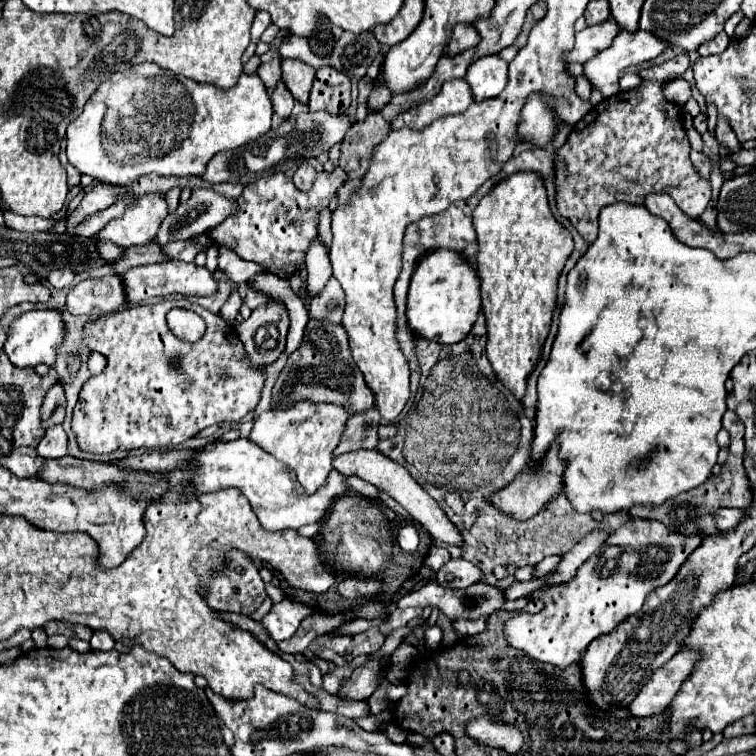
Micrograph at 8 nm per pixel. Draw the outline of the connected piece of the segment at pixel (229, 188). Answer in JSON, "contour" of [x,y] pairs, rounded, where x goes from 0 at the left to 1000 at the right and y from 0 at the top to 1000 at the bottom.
{"contour":[[[299,242],[299,245],[283,245],[286,255],[291,255],[294,261],[307,261],[307,263],[315,263],[315,258],[320,255],[323,245],[312,245],[312,242]]]}

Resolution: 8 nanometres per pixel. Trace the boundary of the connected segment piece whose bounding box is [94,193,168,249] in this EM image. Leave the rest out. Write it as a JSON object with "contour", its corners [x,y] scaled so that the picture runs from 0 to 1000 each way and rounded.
{"contour":[[[188,258],[183,266],[167,276],[167,282],[156,290],[140,295],[140,300],[124,313],[127,319],[146,319],[159,329],[169,329],[175,324],[193,324],[201,321],[212,292],[222,284],[217,258]]]}

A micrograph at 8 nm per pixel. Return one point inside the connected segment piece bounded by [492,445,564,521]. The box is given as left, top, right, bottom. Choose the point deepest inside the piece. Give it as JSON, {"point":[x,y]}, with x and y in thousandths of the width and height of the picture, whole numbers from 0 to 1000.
{"point":[696,655]}

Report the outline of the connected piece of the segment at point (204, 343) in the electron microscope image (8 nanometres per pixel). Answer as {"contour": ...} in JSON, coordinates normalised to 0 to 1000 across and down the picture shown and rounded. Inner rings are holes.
{"contour":[[[249,396],[185,403],[116,425],[111,430],[108,451],[116,462],[138,467],[143,472],[140,488],[111,507],[106,528],[98,538],[95,567],[101,573],[103,589],[106,594],[122,599],[146,599],[153,594],[183,591],[230,591],[251,578],[259,578],[262,570],[275,562],[312,560],[341,536],[347,512],[352,507],[352,491],[347,485],[339,485],[328,475],[323,459],[317,456],[317,448],[312,446],[310,433],[302,430],[291,417],[278,414],[275,409]],[[230,406],[251,409],[272,425],[272,440],[267,448],[262,448],[259,454],[249,454],[235,448],[225,438],[220,414]]]}

